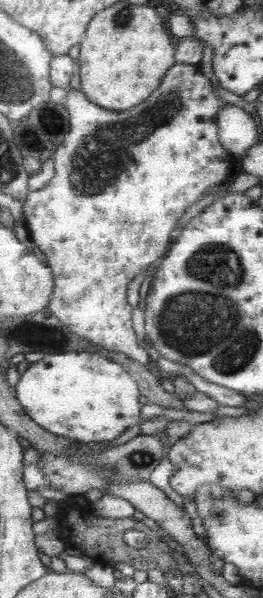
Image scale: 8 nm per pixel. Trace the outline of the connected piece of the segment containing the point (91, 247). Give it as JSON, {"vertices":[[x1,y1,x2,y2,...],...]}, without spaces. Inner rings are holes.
{"vertices":[[178,63,173,67,161,87,147,101,127,111,116,112,101,107,100,104,96,104,89,98,84,89,68,88,67,91,68,95,65,103,68,111,71,111,72,131,67,137,67,141,63,143,63,147,56,153,56,175,47,187,33,192,29,202,23,207,23,215,33,242,49,259,49,265,56,274,57,285,49,309,61,319,63,324,67,325,69,329,80,335,88,343,99,344,116,353,122,352,129,361,135,361,149,367,152,357,141,346,141,341,139,341,137,329,133,325,133,307,129,304,127,291,129,291,131,281,137,275,141,275,143,272,146,273,155,261,159,261,163,256,168,255,174,243,173,233,175,233,179,221,187,215,187,211,195,203,199,204,199,201,207,196,209,189,226,182,230,183,229,179,237,175,239,160,223,146,218,119,219,113,223,111,223,107,227,107,228,103,217,94,217,90,213,87,213,81,203,73,200,65,185,63]]}

